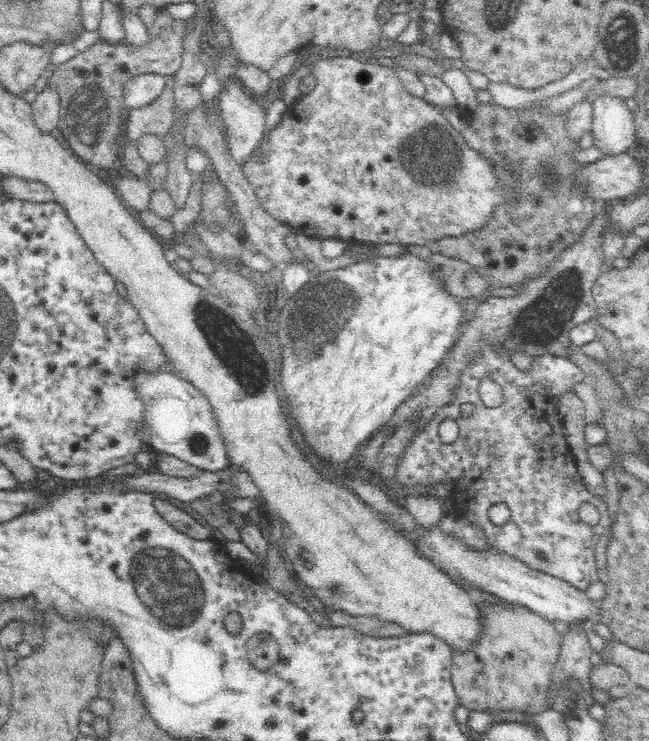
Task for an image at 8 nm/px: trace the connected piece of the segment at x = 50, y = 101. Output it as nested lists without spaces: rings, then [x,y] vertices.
[[[46,85],[46,87],[36,96],[32,102],[32,118],[36,127],[44,133],[57,133],[59,124],[59,110],[61,99],[56,87]]]

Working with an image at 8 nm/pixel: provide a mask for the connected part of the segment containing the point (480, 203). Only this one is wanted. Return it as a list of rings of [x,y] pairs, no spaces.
[[[338,52],[311,58],[309,62],[311,74],[315,78],[315,88],[312,88],[308,95],[300,96],[294,102],[290,113],[282,115],[282,119],[275,128],[268,134],[263,134],[257,150],[261,152],[264,160],[258,162],[249,155],[241,166],[262,206],[276,220],[288,224],[294,231],[305,230],[308,236],[318,239],[339,238],[366,246],[388,243],[402,243],[405,246],[409,244],[431,246],[445,236],[457,237],[462,233],[480,230],[500,203],[512,205],[516,201],[511,187],[513,183],[511,170],[507,166],[496,166],[493,160],[482,156],[477,150],[468,146],[462,133],[454,129],[440,113],[441,107],[429,103],[422,96],[414,96],[410,92],[411,89],[406,89],[406,86],[398,79],[396,66],[392,62],[358,60]]]

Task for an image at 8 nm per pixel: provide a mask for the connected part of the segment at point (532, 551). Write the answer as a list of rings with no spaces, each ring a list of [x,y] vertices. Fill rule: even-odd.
[[[485,345],[479,356],[468,362],[466,368],[462,368],[460,382],[450,402],[452,408],[440,408],[432,421],[408,442],[408,448],[397,462],[396,480],[406,486],[421,484],[425,487],[430,482],[437,482],[442,490],[449,483],[452,485],[451,494],[460,495],[456,504],[462,515],[484,529],[488,548],[508,553],[524,561],[532,569],[560,578],[583,590],[599,581],[594,550],[598,540],[610,526],[610,517],[604,498],[595,494],[592,496],[581,473],[577,471],[577,462],[568,449],[564,435],[559,400],[562,395],[570,393],[575,384],[587,379],[582,369],[566,357],[544,355],[533,359],[530,370],[522,371],[511,362],[511,356],[506,351],[494,351],[492,345]],[[484,376],[492,376],[501,386],[504,400],[500,406],[488,408],[479,397],[479,384]],[[466,402],[475,406],[469,418],[462,417],[460,411],[460,406]],[[449,418],[454,418],[458,423],[460,432],[454,442],[445,444],[438,436],[438,431],[440,424]],[[589,501],[592,501],[600,513],[596,526],[588,526],[578,518],[578,508]],[[497,502],[504,502],[511,510],[511,516],[504,526],[496,526],[488,518],[488,509]]]

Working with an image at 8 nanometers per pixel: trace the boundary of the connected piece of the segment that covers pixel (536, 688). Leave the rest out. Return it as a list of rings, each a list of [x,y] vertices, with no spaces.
[[[488,602],[488,605],[480,604],[480,616],[481,616],[481,633],[476,641],[476,644],[468,650],[465,651],[452,651],[452,664],[451,664],[451,681],[453,687],[455,688],[457,697],[462,706],[465,706],[470,711],[492,711],[492,710],[503,710],[503,711],[518,711],[518,712],[532,712],[532,713],[541,713],[548,709],[548,701],[546,701],[546,694],[548,694],[548,688],[550,688],[553,668],[558,660],[559,650],[561,647],[561,642],[563,635],[556,631],[552,621],[547,621],[544,617],[531,612],[525,607],[518,606],[517,604],[512,603],[498,603],[493,605]]]

